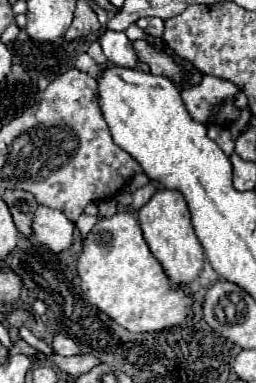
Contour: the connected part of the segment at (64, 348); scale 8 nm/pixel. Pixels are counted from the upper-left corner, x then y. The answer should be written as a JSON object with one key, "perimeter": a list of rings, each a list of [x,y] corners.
{"perimeter":[[[66,334],[54,336],[52,346],[54,346],[54,350],[56,350],[60,356],[76,356],[76,354],[80,354],[78,344],[76,344],[70,336],[66,336]]]}

